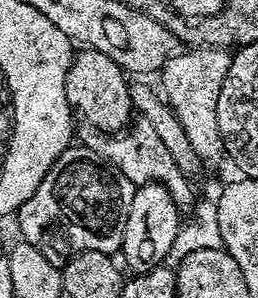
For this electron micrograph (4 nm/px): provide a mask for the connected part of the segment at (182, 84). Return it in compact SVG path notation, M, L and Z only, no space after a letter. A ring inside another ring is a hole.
M208 45L186 47L175 52L160 71L160 89L164 100L170 105L171 111L175 113L176 119L184 129L188 142L192 143L193 150L206 167L216 164L224 157L220 123L216 123L216 99L220 99L220 87L224 87L231 56L229 49L217 49Z

